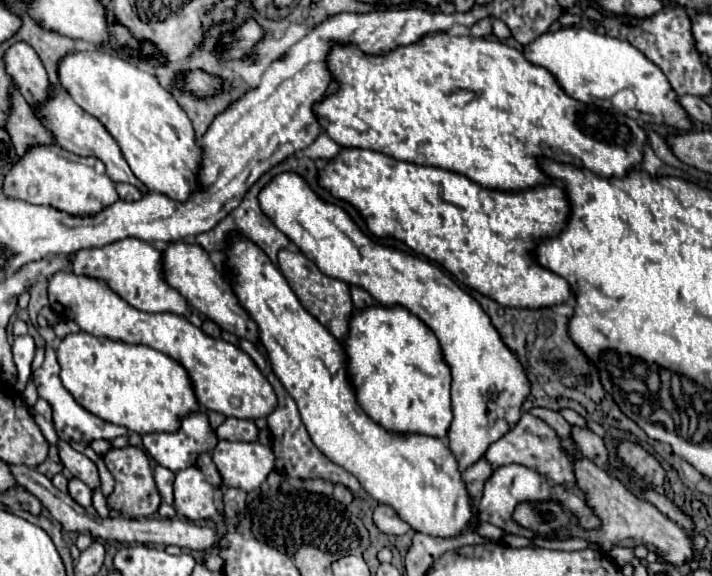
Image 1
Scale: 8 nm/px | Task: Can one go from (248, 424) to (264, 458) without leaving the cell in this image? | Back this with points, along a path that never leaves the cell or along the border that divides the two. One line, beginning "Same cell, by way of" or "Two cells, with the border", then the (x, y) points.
Two cells, with the border (219, 440), (233, 442), (257, 442)

